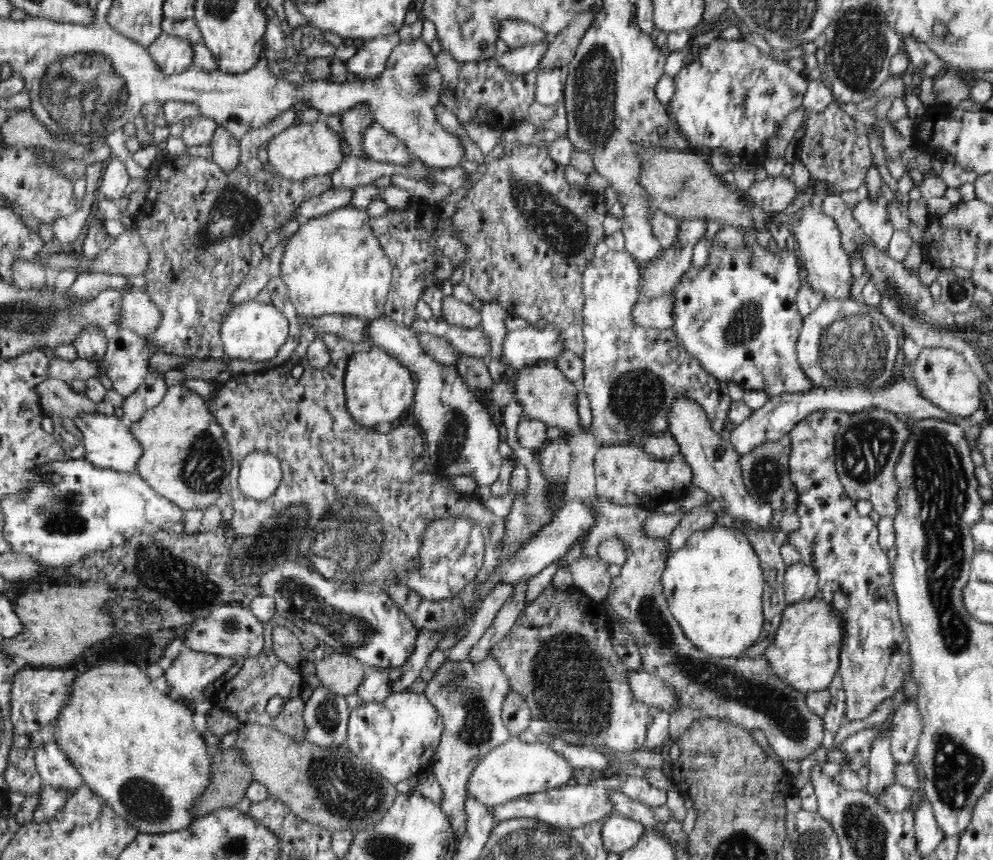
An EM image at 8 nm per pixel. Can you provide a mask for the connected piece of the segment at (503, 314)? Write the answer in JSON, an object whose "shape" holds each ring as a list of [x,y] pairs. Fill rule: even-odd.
{"shape":[[[486,301],[481,309],[481,330],[486,339],[488,339],[488,345],[490,345],[489,357],[498,359],[502,364],[502,358],[500,358],[500,346],[502,346],[502,340],[506,336],[508,330],[505,326],[506,317],[508,317],[507,310],[500,304],[495,304],[492,301]]]}

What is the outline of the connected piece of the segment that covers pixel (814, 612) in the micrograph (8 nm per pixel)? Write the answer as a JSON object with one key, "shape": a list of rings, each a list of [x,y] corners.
{"shape":[[[824,600],[786,604],[772,644],[763,657],[771,673],[805,695],[826,690],[839,667],[841,618]]]}

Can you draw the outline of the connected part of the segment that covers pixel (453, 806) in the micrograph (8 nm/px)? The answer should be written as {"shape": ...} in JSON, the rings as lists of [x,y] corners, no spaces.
{"shape":[[[469,654],[462,660],[446,659],[434,671],[434,676],[426,681],[424,694],[443,720],[440,744],[436,745],[434,760],[429,767],[442,790],[440,811],[460,838],[468,825],[465,795],[468,776],[476,768],[476,763],[510,736],[501,717],[504,700],[510,690],[507,676],[502,674],[497,662],[486,662],[484,658],[484,662],[474,663]]]}

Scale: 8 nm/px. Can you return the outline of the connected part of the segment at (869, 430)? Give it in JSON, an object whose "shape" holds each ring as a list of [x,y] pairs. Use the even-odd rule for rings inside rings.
{"shape":[[[878,407],[852,413],[836,433],[835,453],[836,470],[844,490],[855,501],[869,500],[882,516],[895,518],[898,512],[898,492],[900,481],[896,477],[896,466],[902,458],[904,446],[912,436],[910,422],[901,415]]]}

